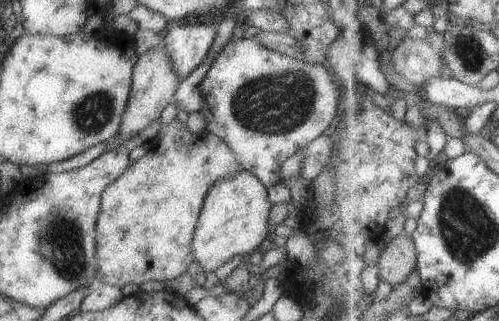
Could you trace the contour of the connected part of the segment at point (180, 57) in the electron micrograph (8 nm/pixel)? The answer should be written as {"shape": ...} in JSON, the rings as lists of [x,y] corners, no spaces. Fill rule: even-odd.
{"shape":[[[198,20],[196,24],[190,24],[188,22],[172,22],[169,28],[163,35],[162,44],[169,54],[169,60],[171,60],[171,68],[175,68],[177,76],[182,80],[187,78],[193,70],[197,69],[197,66],[201,65],[201,62],[205,60],[211,46],[216,38],[216,28],[212,24],[202,23]]]}

